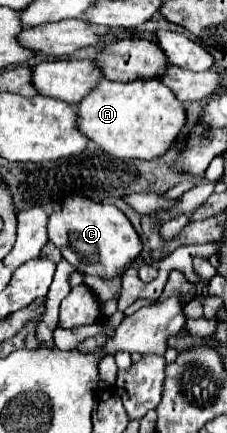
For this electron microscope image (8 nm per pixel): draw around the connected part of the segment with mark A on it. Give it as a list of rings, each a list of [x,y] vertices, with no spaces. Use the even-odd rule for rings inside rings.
[[[102,79],[78,105],[78,129],[116,159],[154,159],[164,155],[186,121],[184,105],[158,79],[118,83]]]

